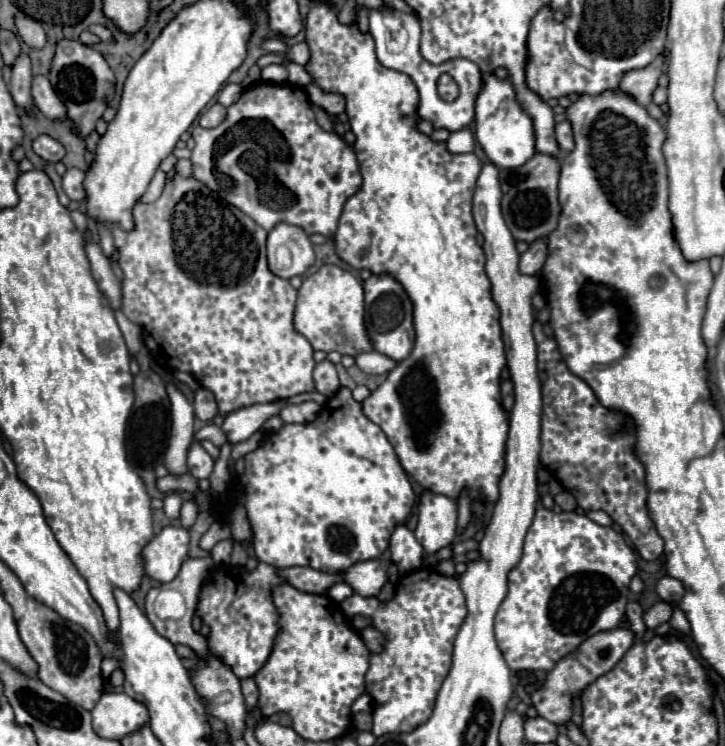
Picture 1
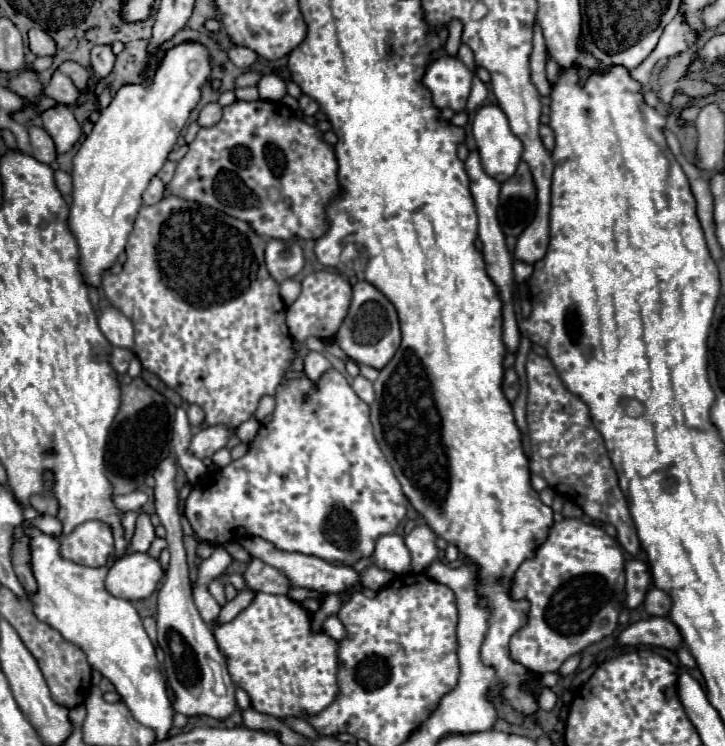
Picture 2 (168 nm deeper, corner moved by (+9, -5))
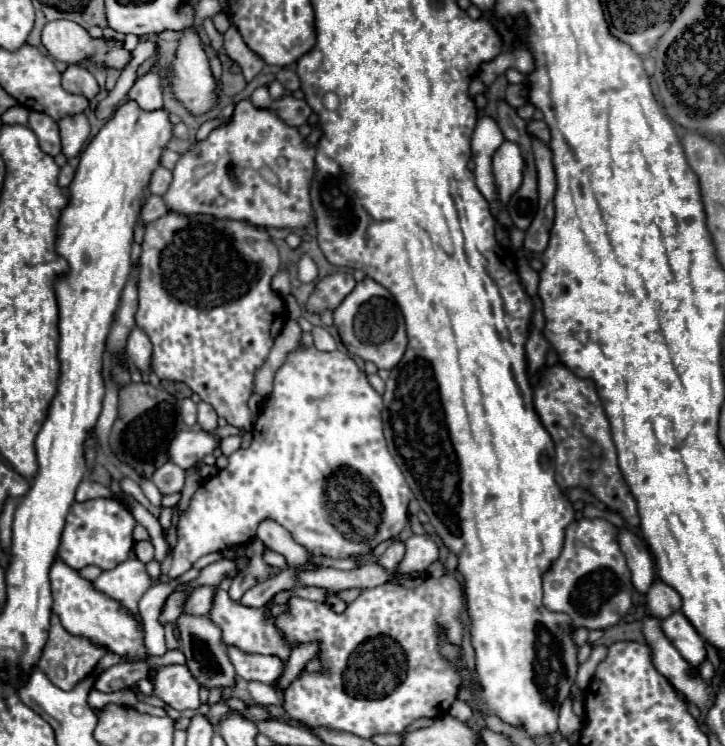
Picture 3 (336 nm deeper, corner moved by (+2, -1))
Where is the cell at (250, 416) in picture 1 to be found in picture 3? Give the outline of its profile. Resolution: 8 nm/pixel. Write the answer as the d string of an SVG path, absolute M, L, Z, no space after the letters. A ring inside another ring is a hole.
M182 430L172 438L168 454L176 466L188 470L190 466L198 464L204 456L212 454L216 446L218 442L214 434L206 430Z

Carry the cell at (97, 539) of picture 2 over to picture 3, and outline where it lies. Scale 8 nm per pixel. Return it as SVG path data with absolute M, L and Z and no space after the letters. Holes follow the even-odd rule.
M116 498L110 500L88 500L82 504L72 504L72 510L66 518L66 526L62 532L58 556L74 570L80 570L88 564L96 564L102 570L112 570L116 564L124 562L128 558L128 552L134 546L132 530L134 530L134 516L130 510L120 504Z

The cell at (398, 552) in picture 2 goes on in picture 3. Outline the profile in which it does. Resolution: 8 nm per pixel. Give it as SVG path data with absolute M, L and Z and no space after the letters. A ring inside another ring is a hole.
M396 540L396 542L390 544L388 550L378 558L378 564L382 564L382 566L388 568L388 570L396 570L396 566L398 566L398 562L404 558L404 554L406 554L404 542L402 542L402 540Z

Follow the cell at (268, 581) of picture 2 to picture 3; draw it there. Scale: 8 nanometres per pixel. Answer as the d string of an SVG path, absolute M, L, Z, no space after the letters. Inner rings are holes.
M252 542L252 548L256 550L254 556L252 556L252 560L248 562L248 566L246 566L242 572L236 574L236 578L232 578L232 586L230 586L230 590L228 590L228 594L230 594L232 600L240 600L242 594L244 594L248 588L252 588L252 586L256 586L256 584L260 584L260 582L272 578L272 566L268 566L268 564L262 560L262 556L260 556L260 554L262 554L262 544Z

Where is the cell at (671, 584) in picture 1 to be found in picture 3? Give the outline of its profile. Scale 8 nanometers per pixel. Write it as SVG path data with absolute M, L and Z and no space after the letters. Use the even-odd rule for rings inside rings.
M656 580L652 584L652 588L646 592L646 604L648 604L648 610L652 612L652 616L664 620L672 612L680 610L682 600L680 600L680 594L672 586L664 584L662 580Z

